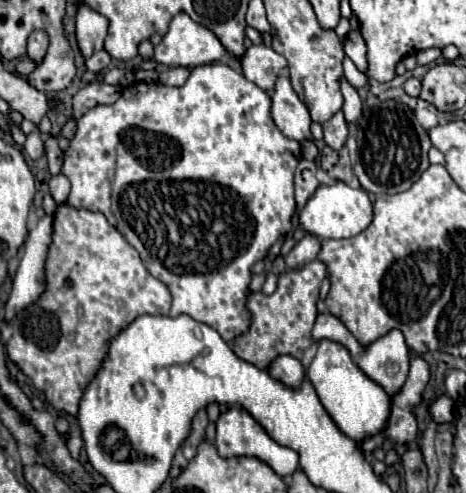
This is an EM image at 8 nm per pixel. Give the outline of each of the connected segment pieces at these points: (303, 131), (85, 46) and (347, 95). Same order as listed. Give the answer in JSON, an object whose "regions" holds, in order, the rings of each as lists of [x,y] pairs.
{"regions":[[[[285,74],[277,76],[275,90],[271,92],[271,118],[285,136],[299,140],[299,142],[311,138],[309,110],[297,98],[297,94],[291,88],[291,82]]],[[[87,4],[79,6],[79,12],[77,12],[77,40],[79,40],[79,48],[81,48],[85,58],[103,50],[107,30],[109,30],[109,20],[103,14],[95,12]]],[[[345,78],[341,80],[341,92],[343,92],[343,98],[345,98],[345,104],[343,104],[345,120],[355,122],[361,116],[361,98],[359,98],[357,90]]]]}

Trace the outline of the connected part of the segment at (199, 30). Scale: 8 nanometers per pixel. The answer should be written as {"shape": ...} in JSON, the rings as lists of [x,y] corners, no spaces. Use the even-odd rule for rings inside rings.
{"shape":[[[181,12],[171,20],[169,32],[163,36],[161,44],[155,46],[153,60],[163,66],[195,68],[217,62],[223,54],[225,48],[217,36]]]}

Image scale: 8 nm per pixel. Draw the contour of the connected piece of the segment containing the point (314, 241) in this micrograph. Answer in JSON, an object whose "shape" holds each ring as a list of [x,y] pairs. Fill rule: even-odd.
{"shape":[[[305,232],[297,240],[297,244],[293,246],[293,250],[285,256],[285,262],[287,262],[289,268],[301,268],[307,262],[315,260],[317,254],[319,254],[319,250],[321,250],[321,240],[317,236],[313,236],[313,234]]]}

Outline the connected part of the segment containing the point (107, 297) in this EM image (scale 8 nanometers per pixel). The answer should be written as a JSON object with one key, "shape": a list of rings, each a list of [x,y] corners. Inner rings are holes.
{"shape":[[[59,204],[53,214],[53,238],[45,262],[45,290],[27,308],[23,308],[13,320],[13,336],[7,340],[7,354],[19,366],[19,370],[31,378],[33,386],[45,392],[47,402],[63,414],[77,416],[79,400],[87,380],[99,370],[101,360],[107,354],[109,340],[141,314],[169,314],[171,294],[169,288],[153,278],[143,266],[139,252],[113,228],[101,212],[85,208],[73,208]]]}

